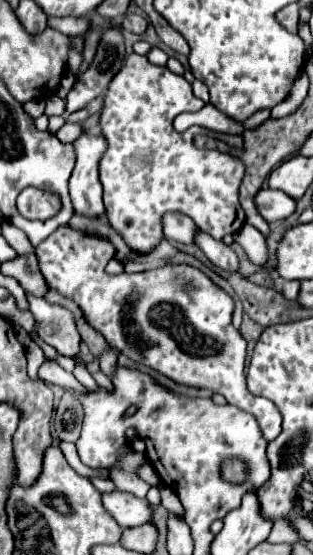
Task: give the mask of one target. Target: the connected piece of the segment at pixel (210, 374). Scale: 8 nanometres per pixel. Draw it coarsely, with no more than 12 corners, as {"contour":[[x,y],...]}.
{"contour":[[70,225],[36,247],[48,287],[118,353],[224,395],[266,441],[234,299],[200,269],[108,275]]}

